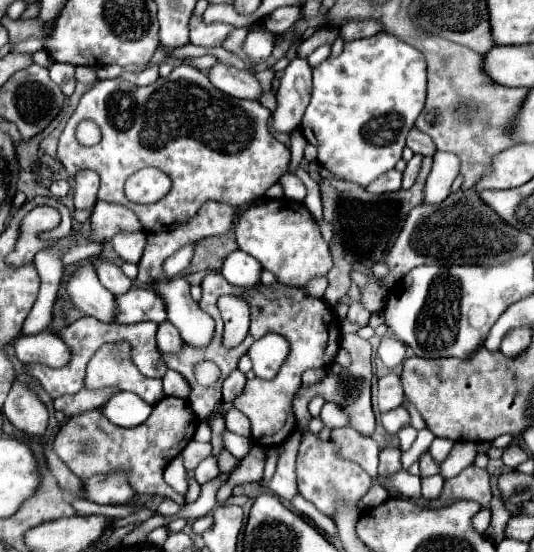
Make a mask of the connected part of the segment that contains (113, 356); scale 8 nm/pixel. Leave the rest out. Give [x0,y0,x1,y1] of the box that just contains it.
[85,342,165,404]

